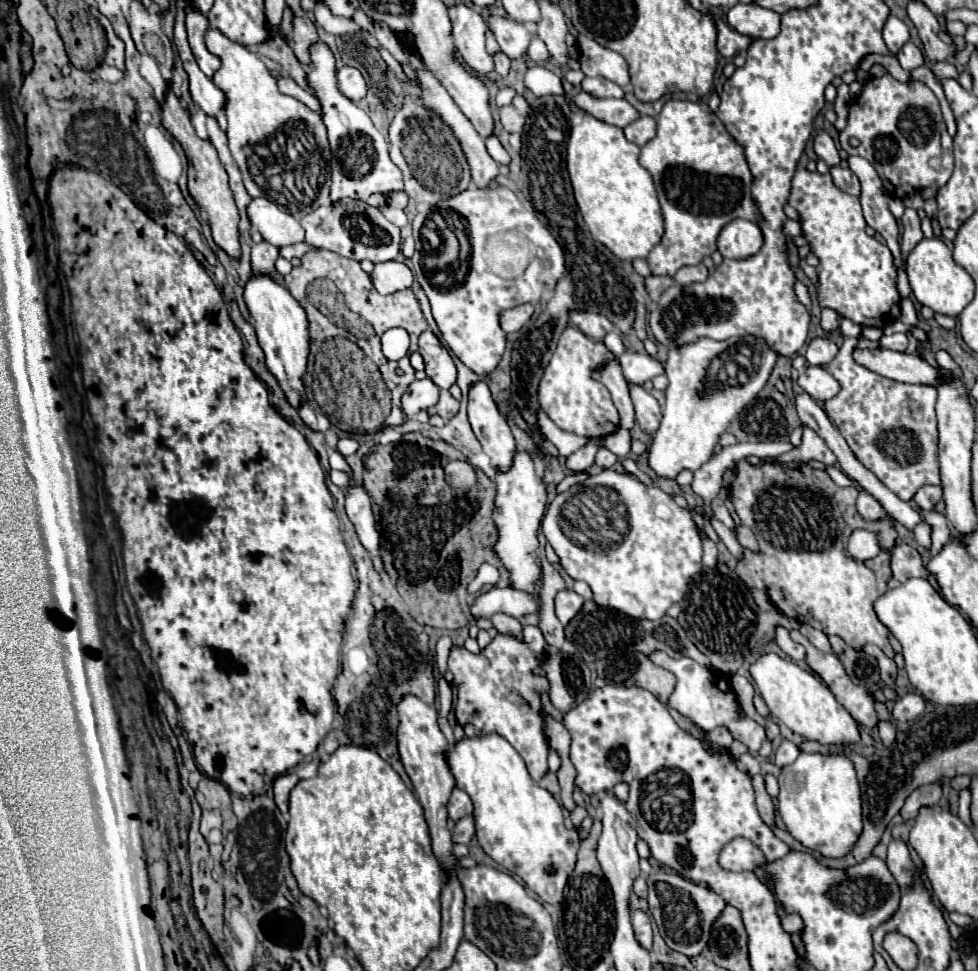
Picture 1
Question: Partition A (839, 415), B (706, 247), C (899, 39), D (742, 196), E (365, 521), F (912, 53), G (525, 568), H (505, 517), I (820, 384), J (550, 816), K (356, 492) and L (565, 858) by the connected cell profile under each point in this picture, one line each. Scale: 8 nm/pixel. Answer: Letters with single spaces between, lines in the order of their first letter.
A
B D
C
E K
F
G H
I
J L

